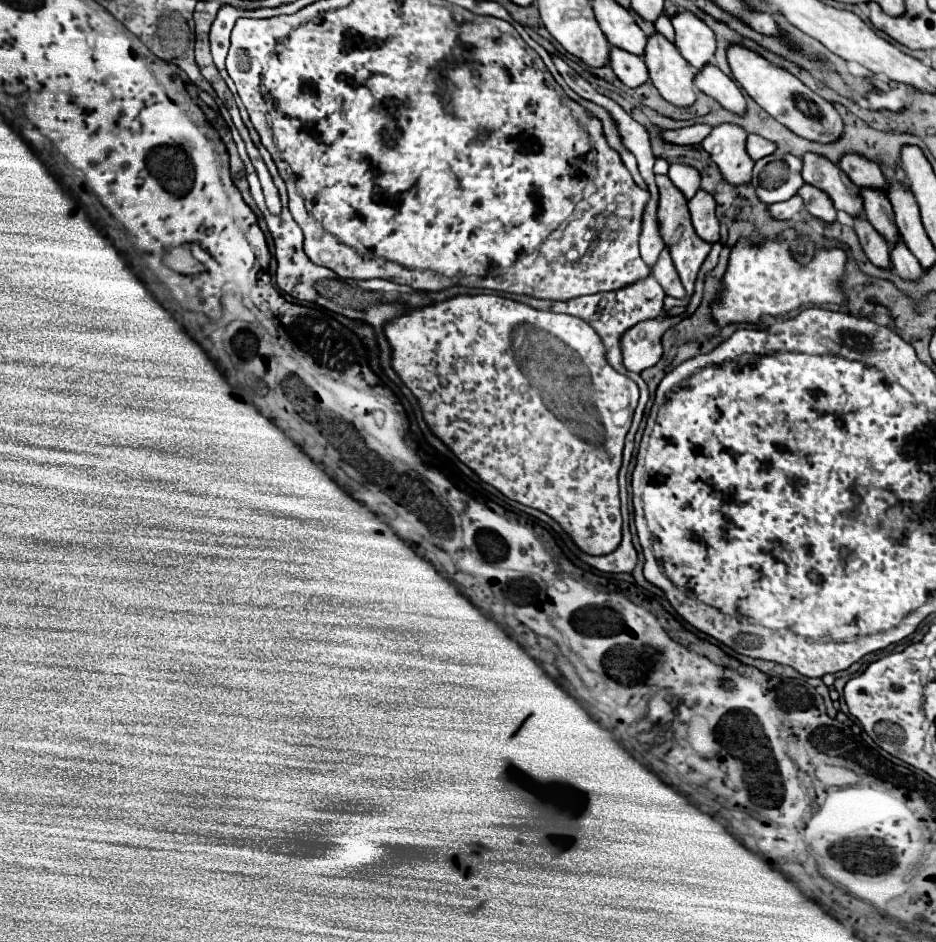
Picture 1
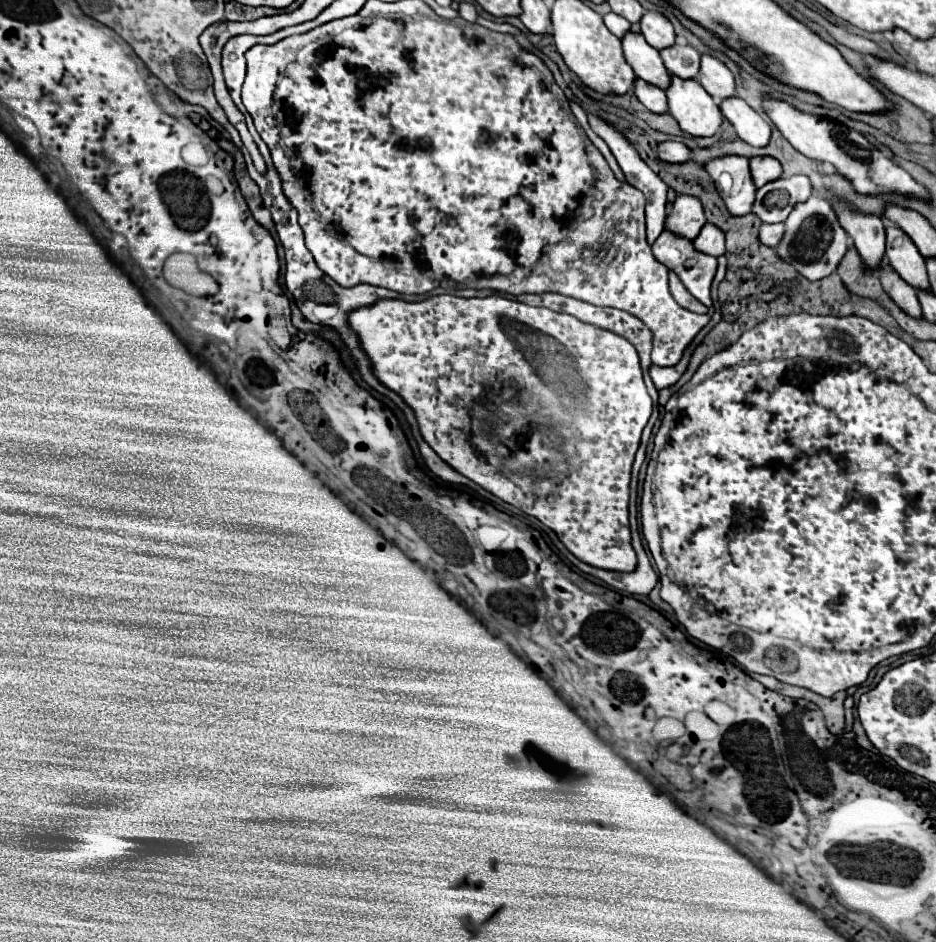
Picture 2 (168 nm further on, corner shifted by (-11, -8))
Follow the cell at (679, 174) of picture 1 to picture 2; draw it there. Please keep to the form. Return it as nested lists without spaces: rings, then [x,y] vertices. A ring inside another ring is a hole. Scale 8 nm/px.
[[[675,194],[675,204],[671,214],[667,214],[665,228],[675,232],[677,236],[695,240],[703,222],[705,222],[705,214],[703,214],[703,206],[699,206],[699,198],[689,194]]]

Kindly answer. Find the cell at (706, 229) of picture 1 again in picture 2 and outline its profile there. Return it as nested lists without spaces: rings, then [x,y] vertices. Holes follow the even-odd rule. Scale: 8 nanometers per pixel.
[[[705,222],[703,224],[703,230],[695,238],[695,248],[699,252],[711,254],[711,256],[725,254],[725,238],[723,238],[723,232],[717,226],[709,226],[709,222]]]

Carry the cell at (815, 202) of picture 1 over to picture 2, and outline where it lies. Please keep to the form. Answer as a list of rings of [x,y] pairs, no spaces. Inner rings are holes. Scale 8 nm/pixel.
[[[811,196],[807,202],[801,202],[793,208],[785,220],[785,236],[777,246],[777,254],[789,262],[799,274],[807,280],[821,280],[829,276],[847,250],[847,232],[837,222],[837,216],[829,202],[819,196]]]

